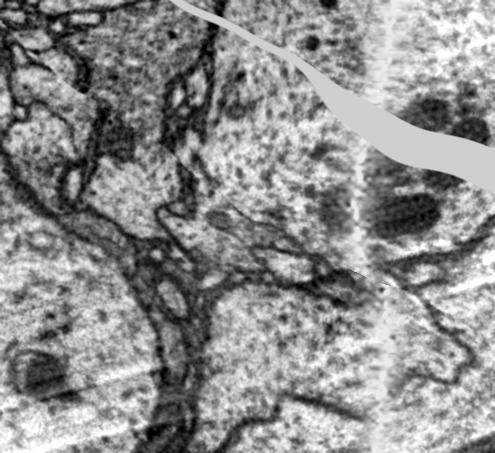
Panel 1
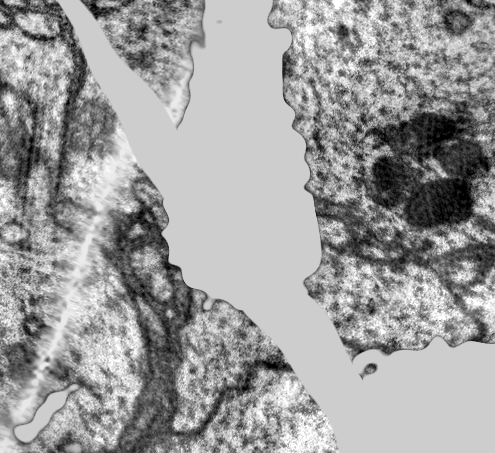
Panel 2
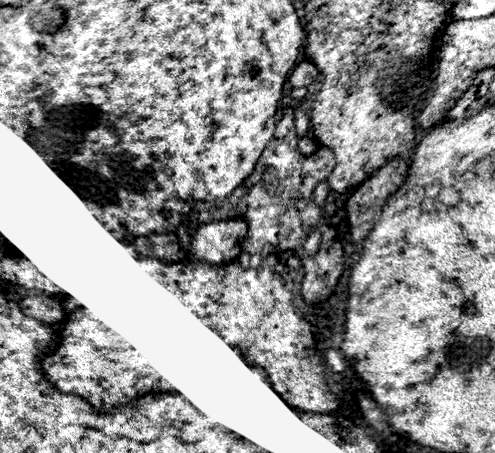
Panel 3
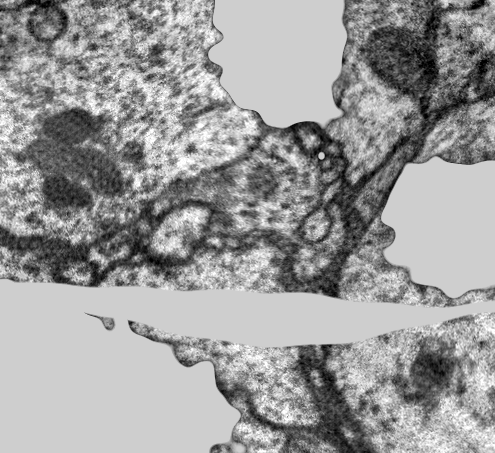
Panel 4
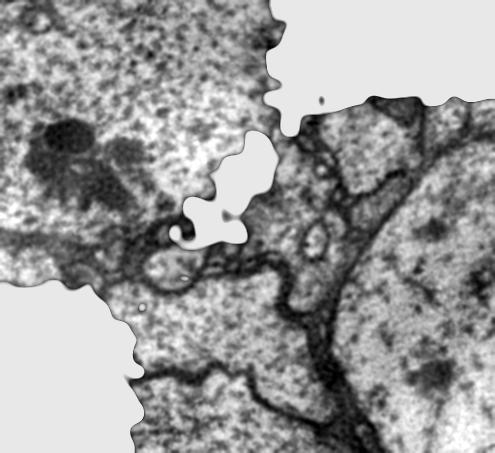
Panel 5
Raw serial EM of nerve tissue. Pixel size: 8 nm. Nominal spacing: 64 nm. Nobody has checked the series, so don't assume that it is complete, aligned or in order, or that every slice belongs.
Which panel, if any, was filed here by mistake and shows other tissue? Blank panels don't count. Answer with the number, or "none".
none

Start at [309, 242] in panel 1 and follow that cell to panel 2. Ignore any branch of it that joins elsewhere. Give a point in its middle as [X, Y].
[419, 138]

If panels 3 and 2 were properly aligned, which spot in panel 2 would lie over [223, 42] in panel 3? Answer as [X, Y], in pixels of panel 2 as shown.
[311, 41]

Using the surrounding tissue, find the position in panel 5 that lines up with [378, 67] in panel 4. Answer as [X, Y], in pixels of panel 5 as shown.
[376, 106]

